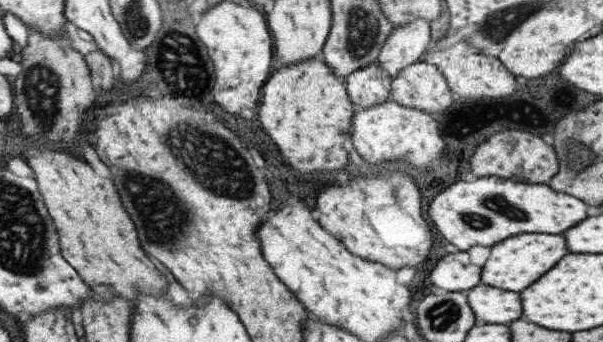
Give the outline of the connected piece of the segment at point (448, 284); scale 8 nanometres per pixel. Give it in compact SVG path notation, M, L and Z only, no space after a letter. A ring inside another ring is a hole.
M454 252L442 256L430 270L430 282L433 287L444 288L448 292L466 292L478 285L480 268L468 262L466 252Z

